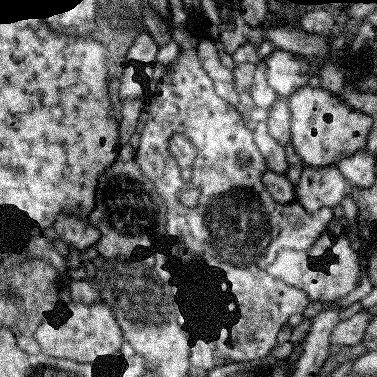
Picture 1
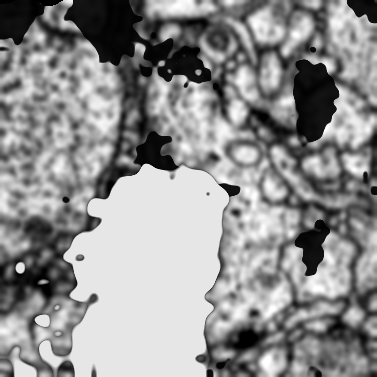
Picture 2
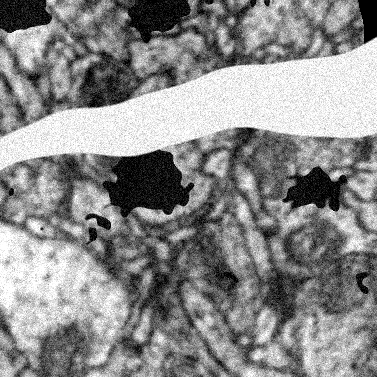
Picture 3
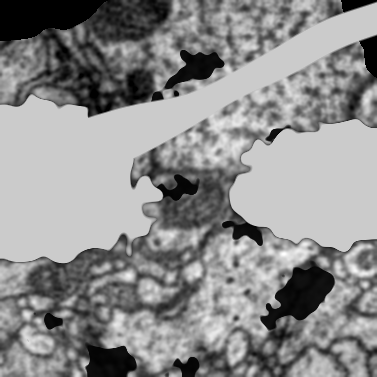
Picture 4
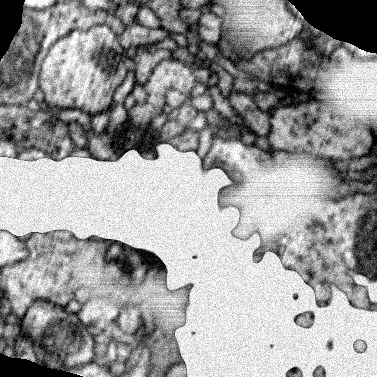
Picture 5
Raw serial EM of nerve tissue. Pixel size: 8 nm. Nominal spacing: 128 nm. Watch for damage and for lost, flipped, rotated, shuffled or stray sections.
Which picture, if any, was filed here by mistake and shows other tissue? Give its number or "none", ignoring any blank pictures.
3

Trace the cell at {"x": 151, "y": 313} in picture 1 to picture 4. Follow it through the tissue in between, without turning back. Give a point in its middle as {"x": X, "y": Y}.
{"x": 26, "y": 268}

